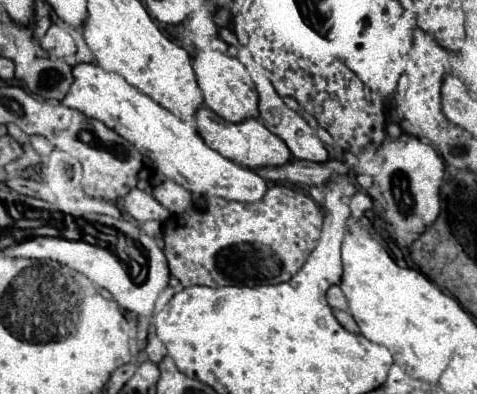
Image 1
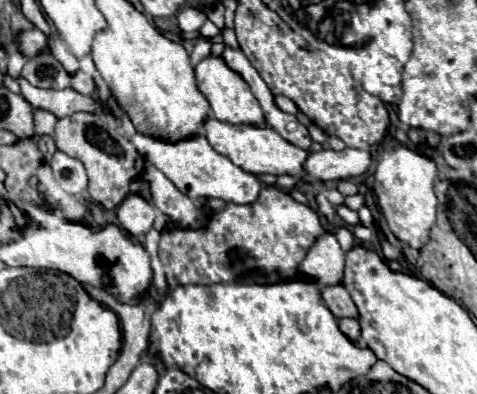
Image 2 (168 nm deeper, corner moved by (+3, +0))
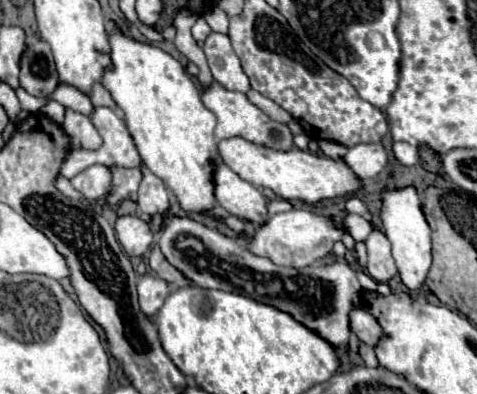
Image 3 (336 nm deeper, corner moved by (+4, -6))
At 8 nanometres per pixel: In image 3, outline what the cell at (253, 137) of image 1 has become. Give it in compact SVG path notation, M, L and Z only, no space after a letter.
M229 138L219 144L219 156L235 174L253 186L269 188L283 200L301 200L307 204L317 204L321 200L347 198L361 190L361 178L343 162L325 156L317 156L309 150L293 148L289 152L279 152L273 148L251 144L243 138Z

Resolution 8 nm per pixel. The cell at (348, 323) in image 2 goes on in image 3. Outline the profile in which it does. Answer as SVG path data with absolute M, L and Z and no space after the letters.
M361 344L359 346L359 356L363 358L363 362L367 364L367 366L379 366L379 362L377 362L377 356L375 356L375 350L371 348L371 346L367 346L367 344Z

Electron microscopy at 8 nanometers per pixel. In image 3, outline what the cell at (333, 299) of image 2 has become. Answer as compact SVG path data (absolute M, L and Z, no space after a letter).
M357 308L357 310L351 312L351 330L359 336L361 342L365 342L367 346L373 346L373 348L385 336L377 318L373 318L373 314L369 314L363 308Z

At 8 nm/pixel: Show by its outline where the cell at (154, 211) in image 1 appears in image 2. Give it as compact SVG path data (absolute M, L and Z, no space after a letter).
M130 194L116 210L118 214L118 220L120 220L120 226L130 234L130 236L138 236L138 234L146 234L156 216L158 216L158 210L148 202L144 200L140 194Z

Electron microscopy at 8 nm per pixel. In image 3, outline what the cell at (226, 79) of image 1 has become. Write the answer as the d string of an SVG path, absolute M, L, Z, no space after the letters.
M213 82L213 86L203 92L201 100L217 118L215 136L219 140L239 136L239 138L245 138L247 142L253 142L253 144L259 144L259 146L269 146L269 148L275 148L275 150L291 150L293 148L293 134L291 134L291 130L285 124L271 120L265 112L261 112L257 106L253 106L247 100L245 94L225 90L219 82Z

